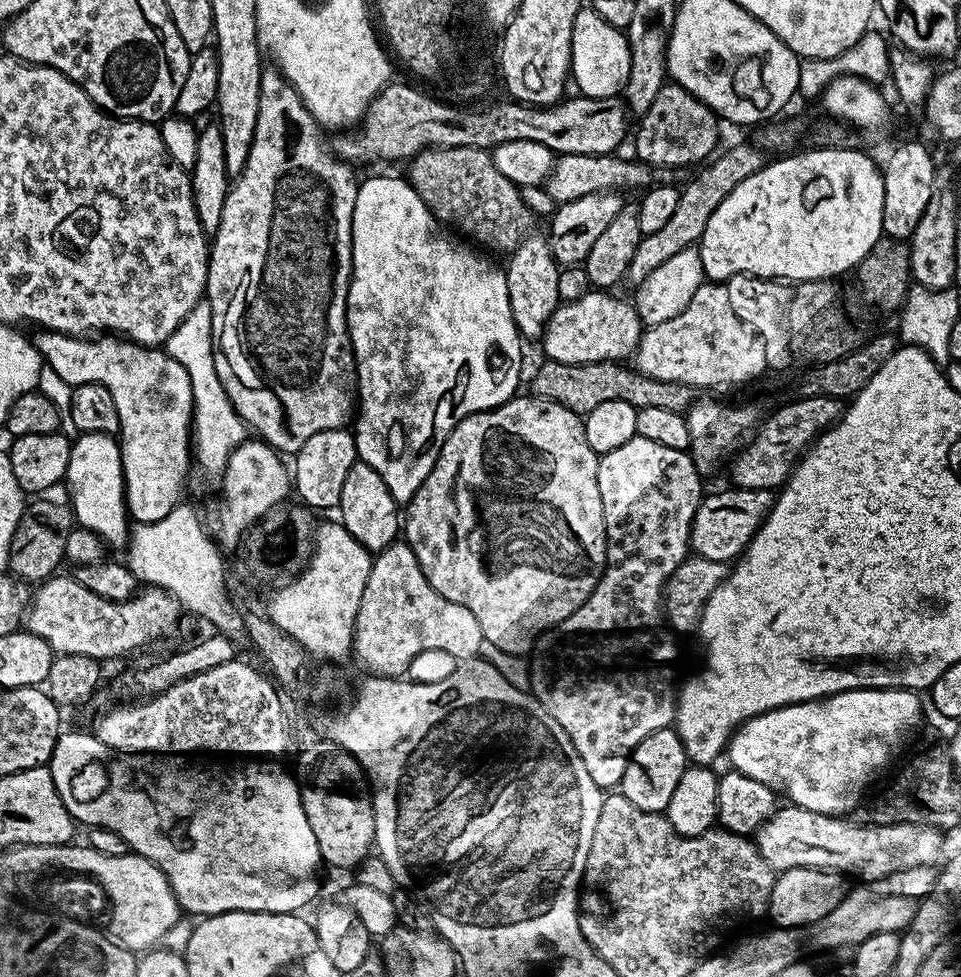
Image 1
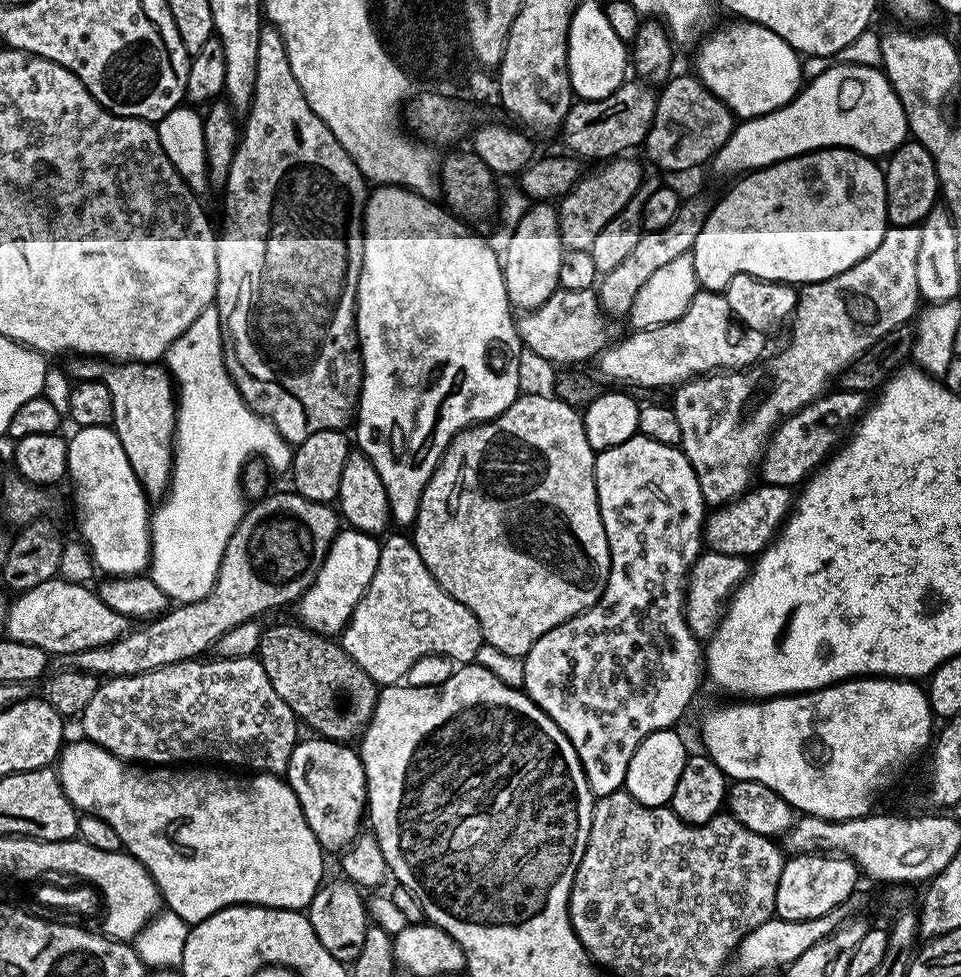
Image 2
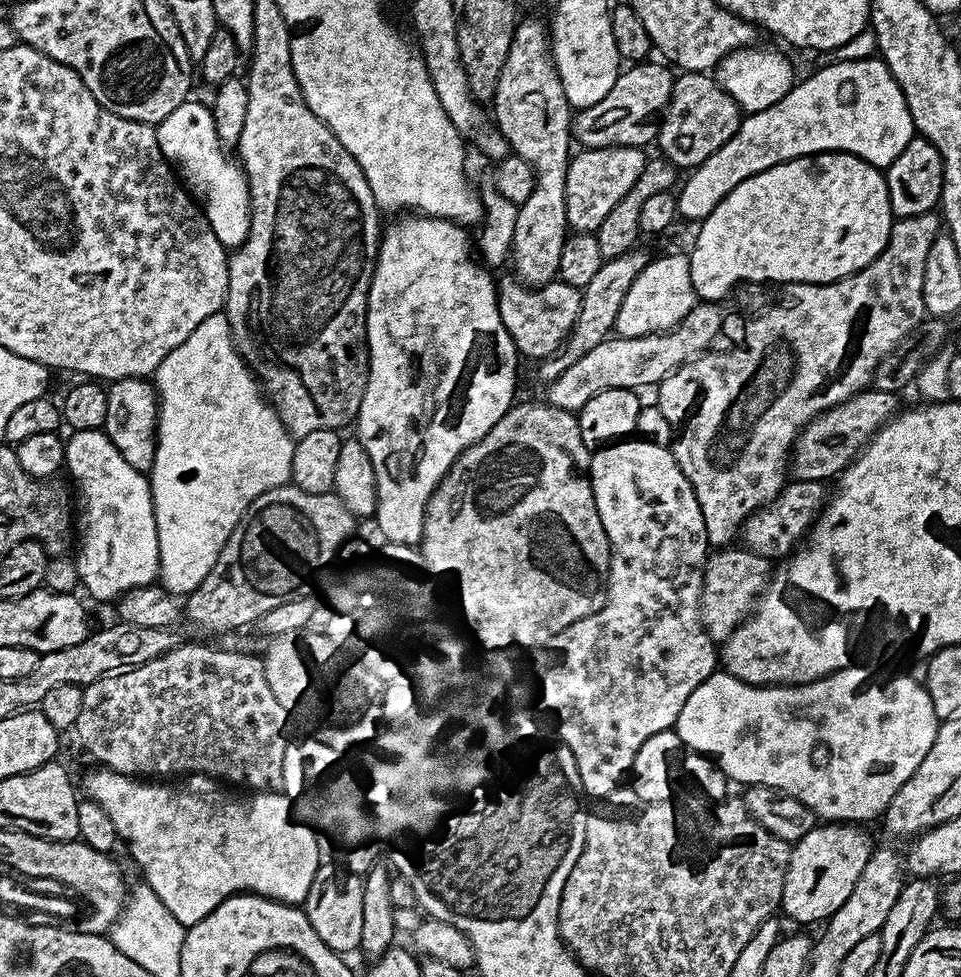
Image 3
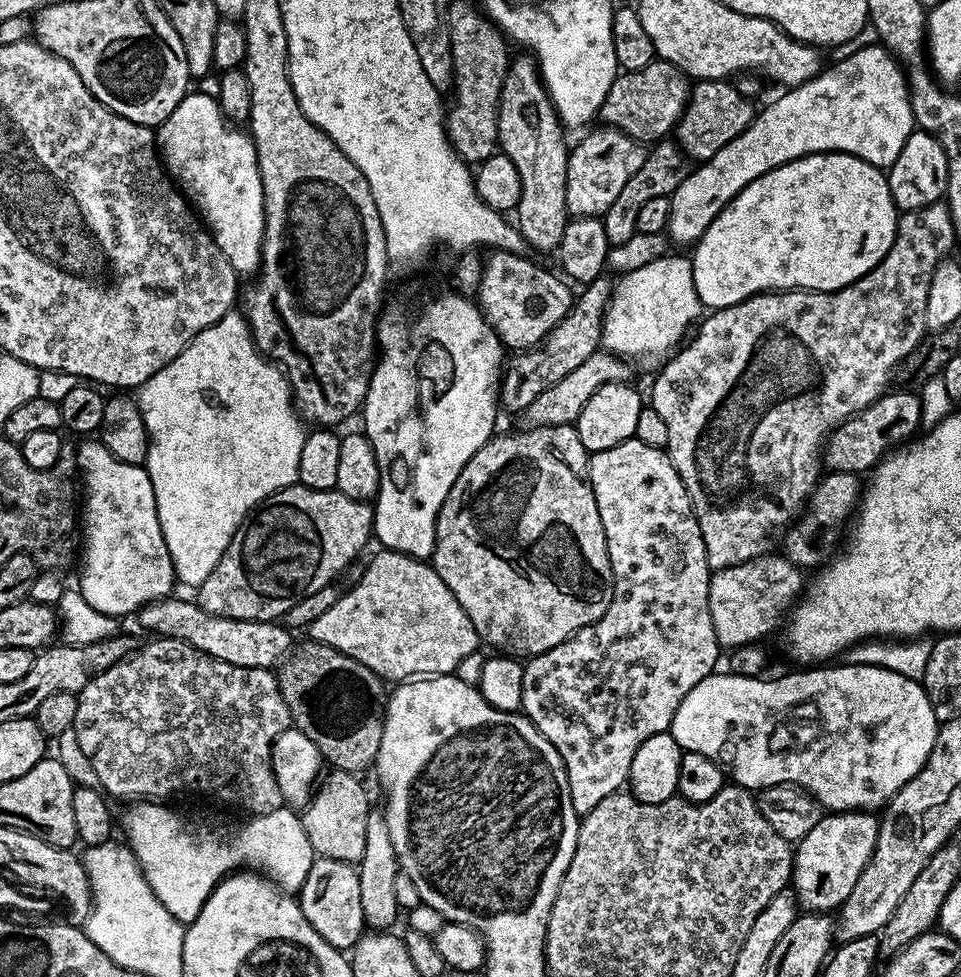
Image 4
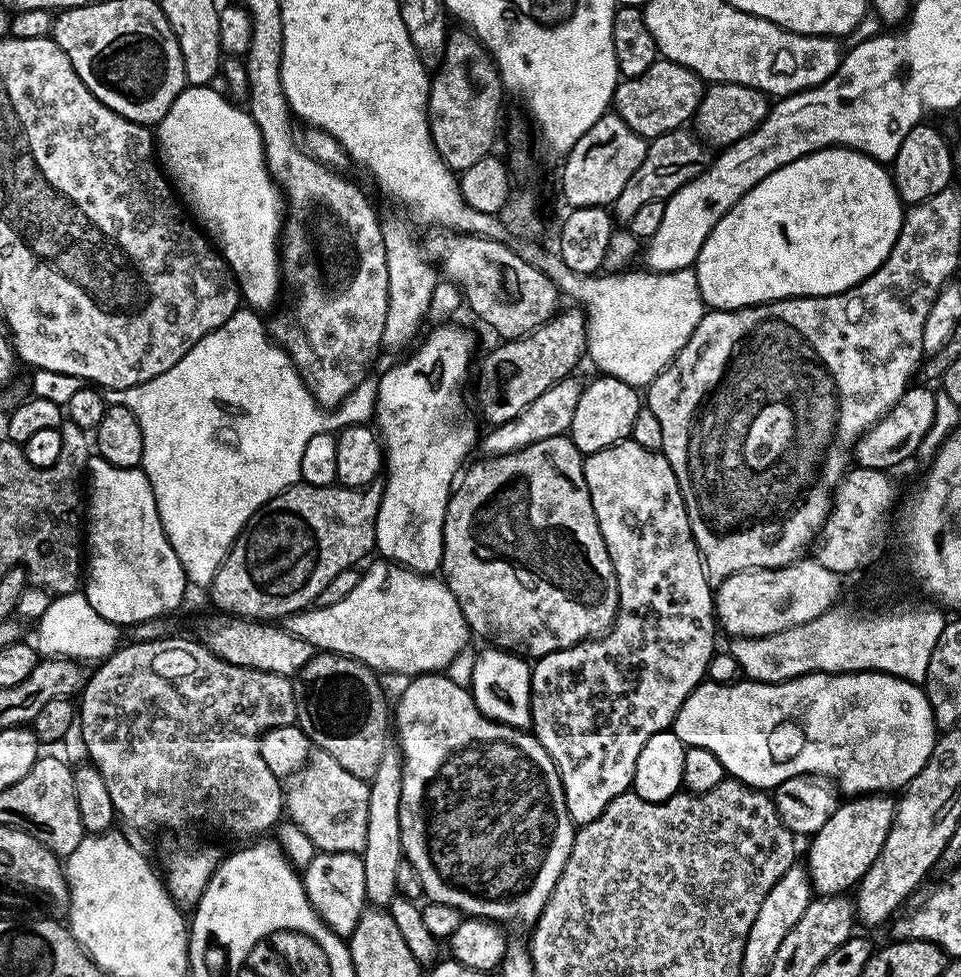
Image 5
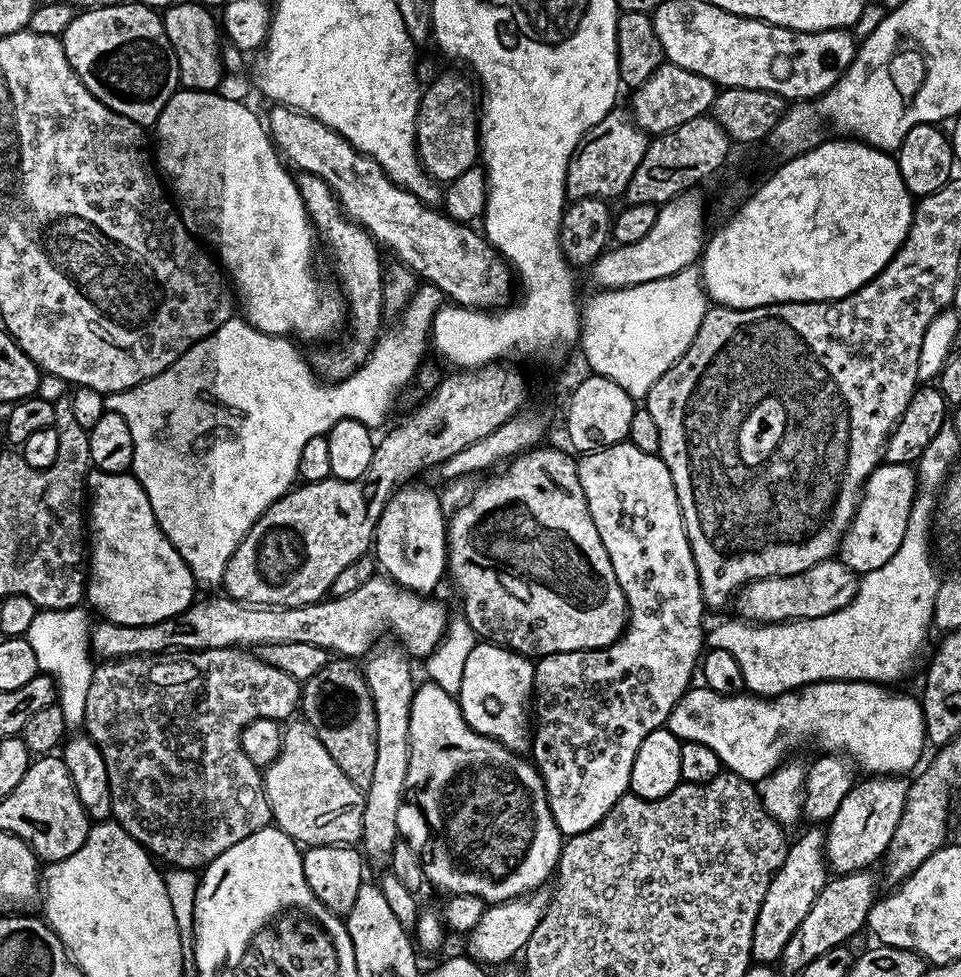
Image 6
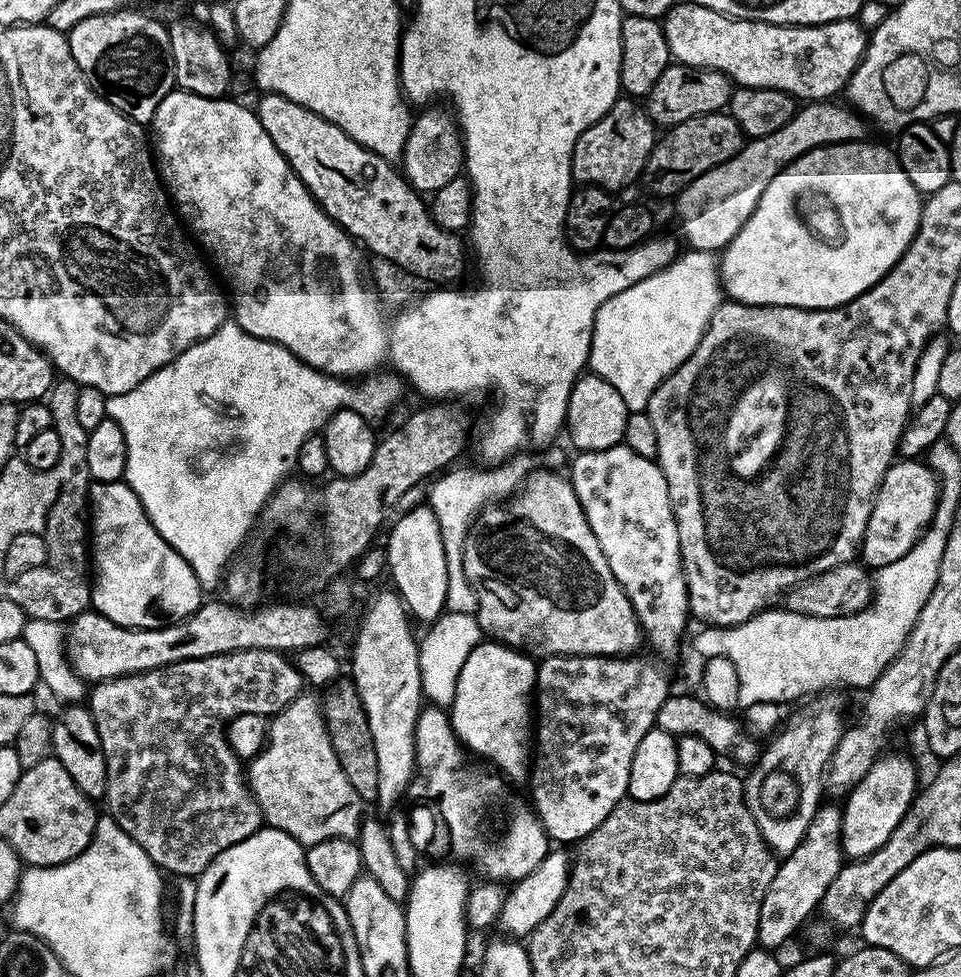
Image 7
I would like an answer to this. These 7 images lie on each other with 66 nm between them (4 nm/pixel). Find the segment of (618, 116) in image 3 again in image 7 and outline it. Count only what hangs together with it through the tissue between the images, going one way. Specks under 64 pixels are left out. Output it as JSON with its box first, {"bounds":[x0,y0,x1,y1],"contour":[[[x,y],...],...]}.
{"bounds":[646,62,733,130],"contour":[[[672,62],[666,70],[662,70],[662,78],[654,82],[654,88],[646,97],[648,117],[652,119],[653,124],[667,130],[673,124],[686,122],[686,118],[725,111],[728,103],[732,101],[733,91],[732,81],[716,69],[691,68]]]}

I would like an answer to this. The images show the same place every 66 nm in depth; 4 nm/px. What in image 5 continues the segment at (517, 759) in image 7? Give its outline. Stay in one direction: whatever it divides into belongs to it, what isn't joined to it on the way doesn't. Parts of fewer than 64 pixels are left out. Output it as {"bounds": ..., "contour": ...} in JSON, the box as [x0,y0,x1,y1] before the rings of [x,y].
{"bounds":[470,646,532,728],"contour":[[[495,646],[476,657],[470,691],[472,700],[486,718],[508,724],[511,728],[532,727],[532,670],[529,661]]]}

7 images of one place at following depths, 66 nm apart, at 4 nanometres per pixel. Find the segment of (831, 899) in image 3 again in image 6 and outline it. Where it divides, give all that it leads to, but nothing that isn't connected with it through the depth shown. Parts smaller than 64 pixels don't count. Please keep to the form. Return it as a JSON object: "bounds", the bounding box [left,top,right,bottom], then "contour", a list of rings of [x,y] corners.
{"bounds":[824,776,908,874],"contour":[[[878,776],[864,778],[864,781],[853,783],[850,794],[842,798],[842,806],[834,810],[831,820],[826,824],[826,835],[824,837],[824,855],[828,861],[828,867],[833,873],[843,874],[845,872],[865,871],[876,859],[883,857],[890,846],[890,838],[894,838],[894,830],[904,813],[904,803],[908,801],[907,779],[900,776]]]}

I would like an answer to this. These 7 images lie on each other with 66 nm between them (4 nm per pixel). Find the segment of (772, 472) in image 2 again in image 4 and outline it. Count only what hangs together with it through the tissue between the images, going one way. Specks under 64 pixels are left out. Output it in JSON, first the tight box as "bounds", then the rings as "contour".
{"bounds":[822,390,921,473],"contour":[[[889,390],[873,404],[866,406],[866,410],[851,416],[832,430],[822,452],[823,463],[833,472],[871,473],[890,450],[911,441],[917,435],[916,428],[921,427],[921,414],[920,397],[915,391]]]}

